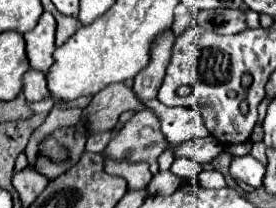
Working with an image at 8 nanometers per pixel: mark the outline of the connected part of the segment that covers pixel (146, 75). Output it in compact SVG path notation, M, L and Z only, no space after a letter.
M169 31L169 35L163 37L163 41L159 41L159 45L155 45L155 53L151 53L151 65L147 65L147 69L139 71L139 75L135 77L133 93L139 101L147 101L147 99L157 97L173 41L175 41L175 37Z

